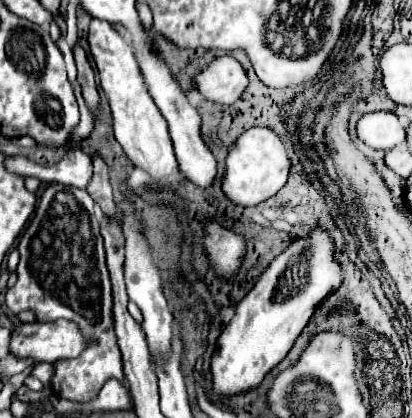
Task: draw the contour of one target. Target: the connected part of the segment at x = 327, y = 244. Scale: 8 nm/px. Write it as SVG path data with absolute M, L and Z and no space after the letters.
M315 226L315 230L311 230L307 236L293 238L287 248L267 266L267 270L263 270L255 286L237 304L237 312L231 322L223 328L217 340L217 352L211 358L213 392L227 396L259 386L265 374L287 356L295 338L303 332L309 318L313 316L315 308L343 284L343 278L343 268L335 260L335 240L331 238L331 232L327 228L323 230L323 226Z

